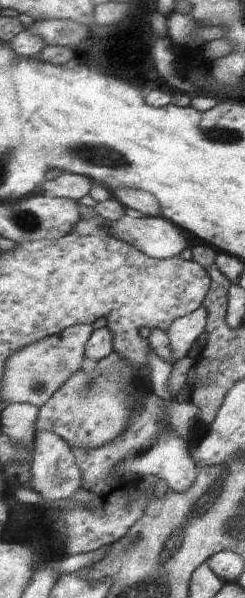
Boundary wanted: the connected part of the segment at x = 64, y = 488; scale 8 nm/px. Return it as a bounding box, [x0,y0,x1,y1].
[29,432,81,501]

